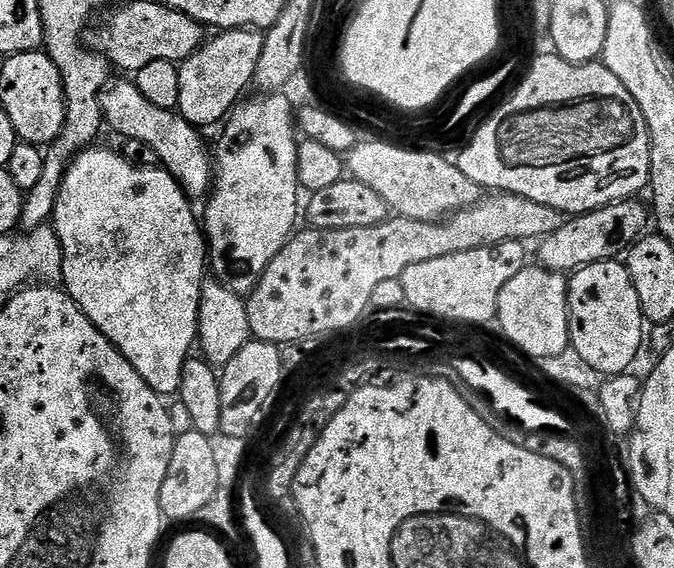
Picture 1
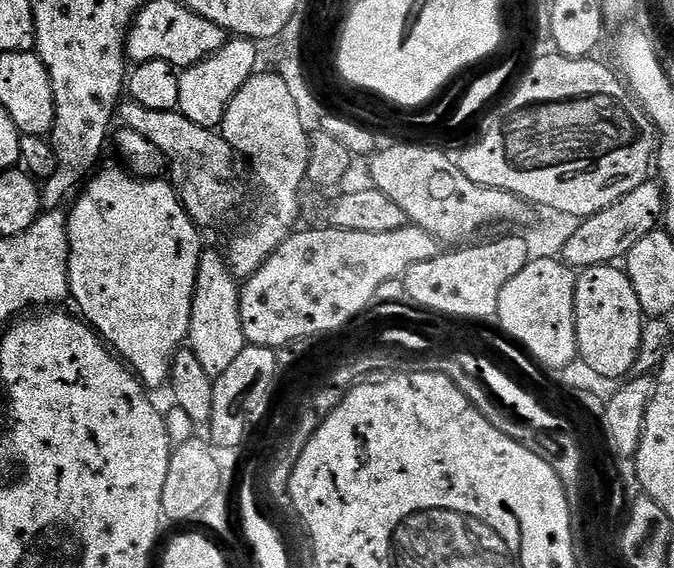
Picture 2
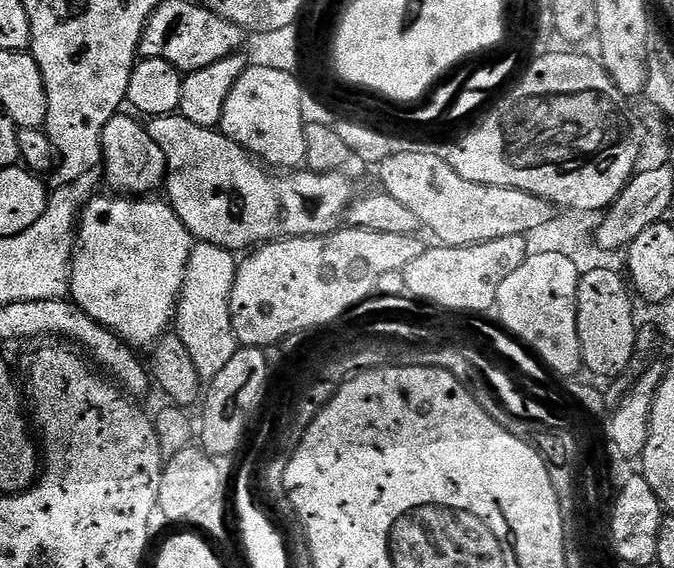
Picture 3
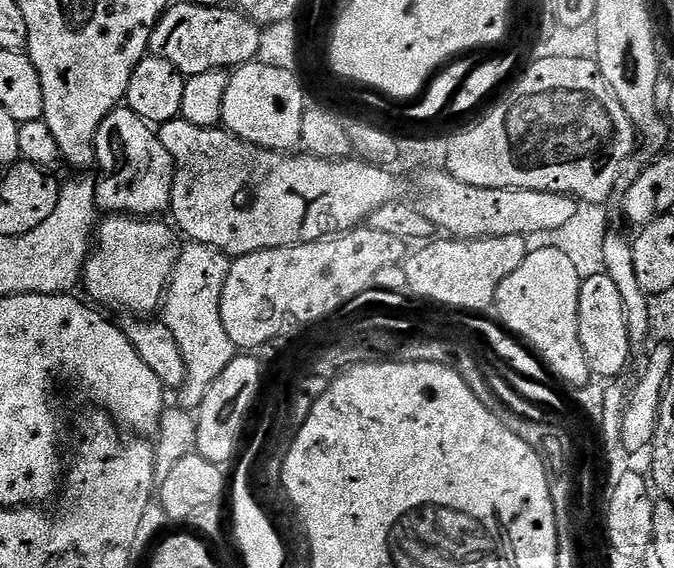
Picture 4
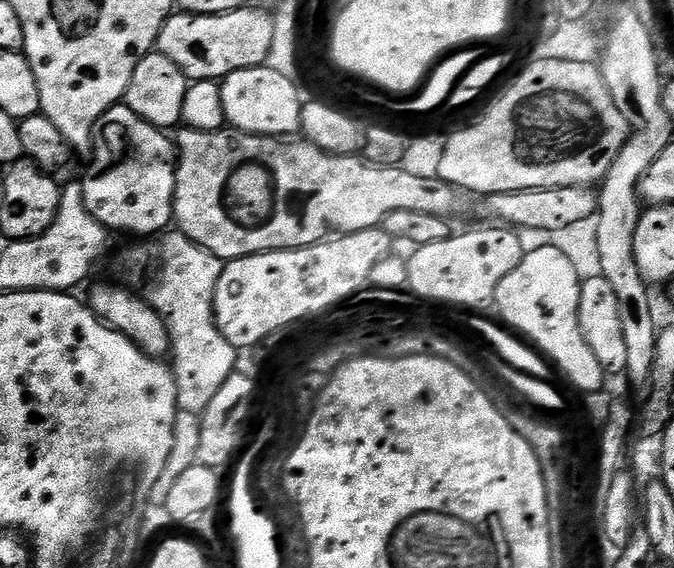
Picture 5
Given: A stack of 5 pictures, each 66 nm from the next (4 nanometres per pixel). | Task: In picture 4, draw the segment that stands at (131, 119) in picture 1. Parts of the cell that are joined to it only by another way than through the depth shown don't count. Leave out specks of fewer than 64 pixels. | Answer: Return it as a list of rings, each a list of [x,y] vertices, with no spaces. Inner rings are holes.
[[[177,118],[159,125],[158,135],[162,146],[166,146],[166,150],[172,156],[172,161],[176,164],[176,173],[172,183],[172,202],[170,205],[170,216],[173,216],[171,219],[174,221],[175,227],[181,233],[184,231],[188,235],[187,239],[189,241],[205,244],[206,246],[214,246],[218,250],[225,252],[230,258],[254,254],[262,250],[270,250],[271,248],[289,248],[295,244],[309,244],[315,240],[326,240],[330,236],[339,236],[342,232],[350,232],[353,228],[361,227],[367,221],[368,215],[376,210],[378,206],[384,206],[386,202],[397,199],[401,195],[400,184],[396,181],[395,171],[378,164],[366,164],[359,158],[323,160],[317,156],[309,156],[307,154],[271,152],[269,148],[259,148],[242,138],[238,138],[223,127],[203,128],[202,126],[194,126],[190,122],[183,120],[183,118]]]

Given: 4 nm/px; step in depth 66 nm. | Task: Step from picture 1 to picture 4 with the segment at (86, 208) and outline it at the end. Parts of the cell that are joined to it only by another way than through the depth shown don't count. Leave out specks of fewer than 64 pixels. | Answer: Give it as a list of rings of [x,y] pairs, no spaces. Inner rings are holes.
[[[112,214],[99,221],[94,247],[88,253],[82,273],[82,288],[97,300],[97,305],[117,304],[132,314],[152,314],[161,307],[178,255],[177,233],[171,223],[162,221],[123,214]]]

